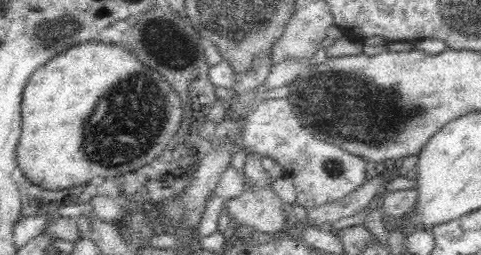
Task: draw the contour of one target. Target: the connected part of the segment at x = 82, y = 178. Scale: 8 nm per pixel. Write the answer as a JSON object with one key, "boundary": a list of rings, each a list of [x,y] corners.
{"boundary":[[[87,41],[72,47],[66,51],[59,53],[50,61],[47,61],[42,67],[37,68],[29,78],[22,93],[22,131],[20,142],[17,146],[16,160],[18,166],[23,171],[24,176],[39,187],[55,191],[55,189],[67,189],[83,185],[85,186],[93,177],[102,175],[108,180],[120,176],[128,171],[139,169],[143,165],[147,165],[149,161],[157,159],[167,143],[177,135],[179,125],[183,121],[183,109],[181,109],[181,99],[177,95],[177,91],[165,81],[165,77],[161,73],[157,73],[151,67],[145,67],[135,55],[127,48],[118,43],[103,44],[101,41]]]}

